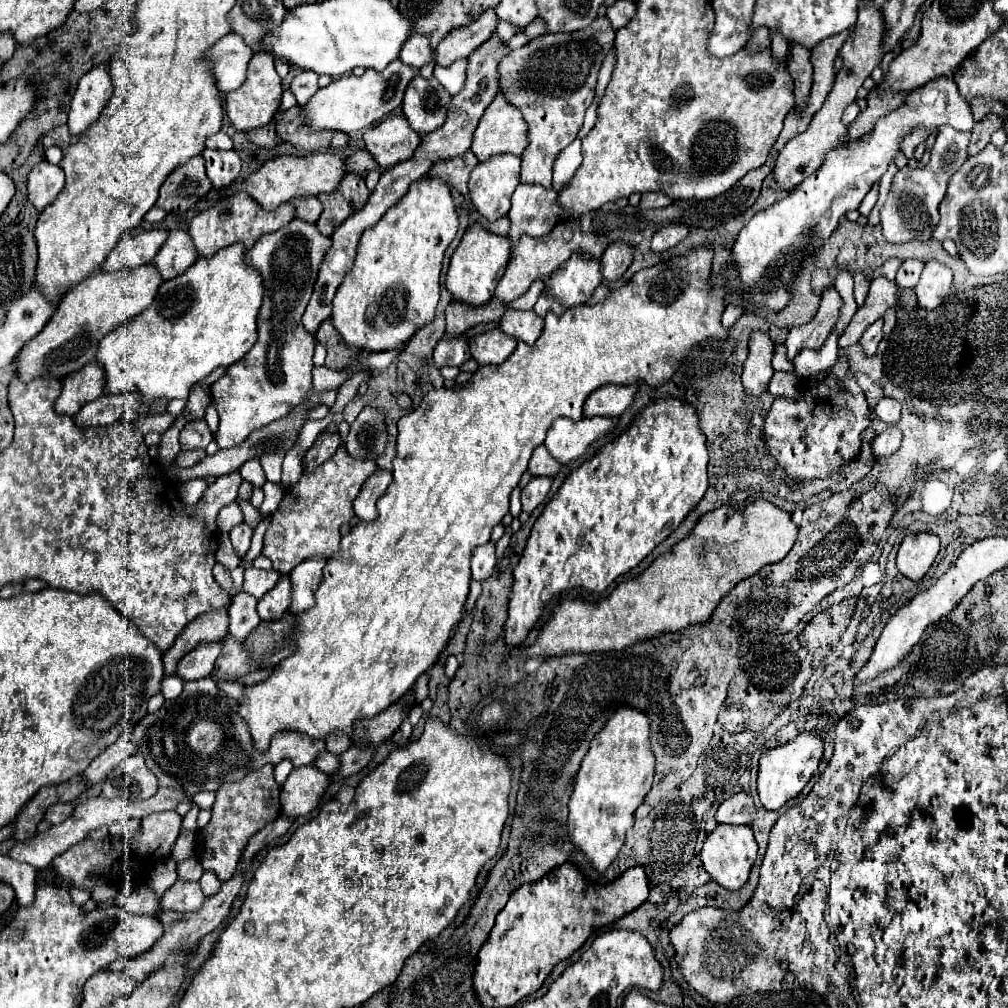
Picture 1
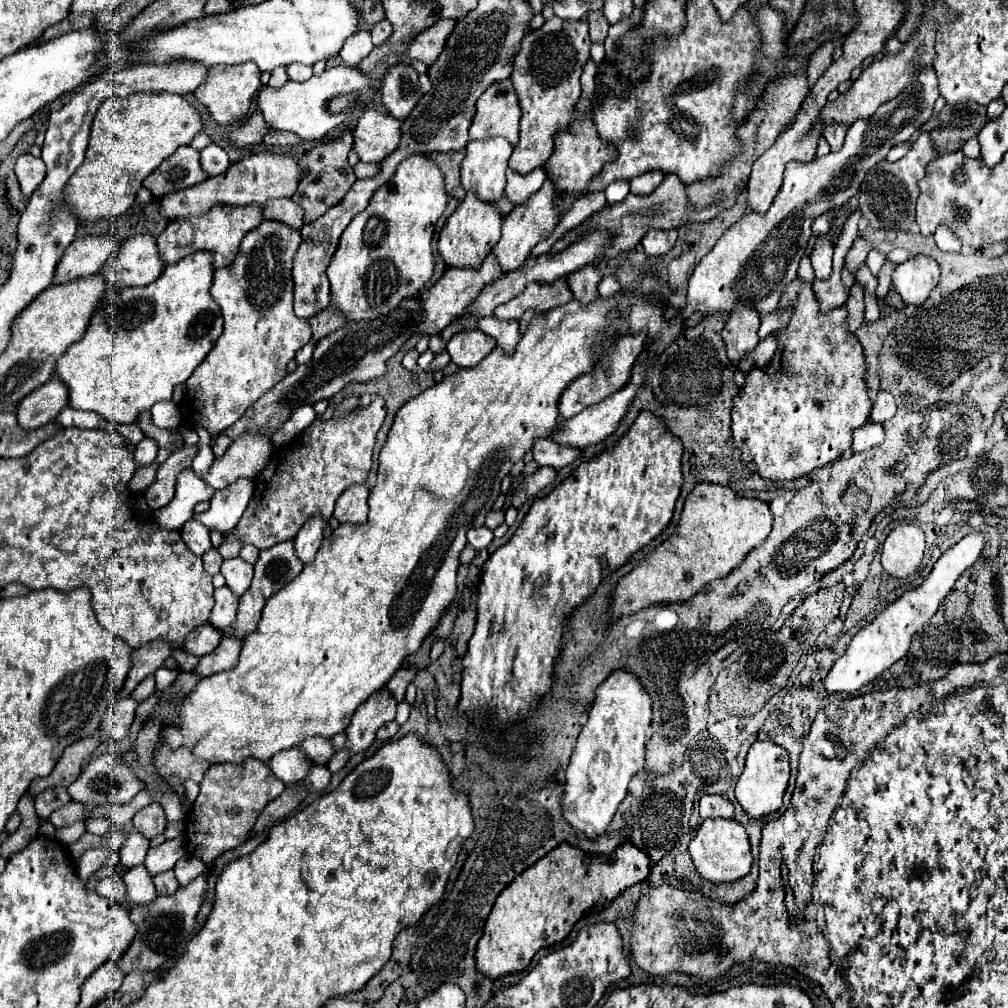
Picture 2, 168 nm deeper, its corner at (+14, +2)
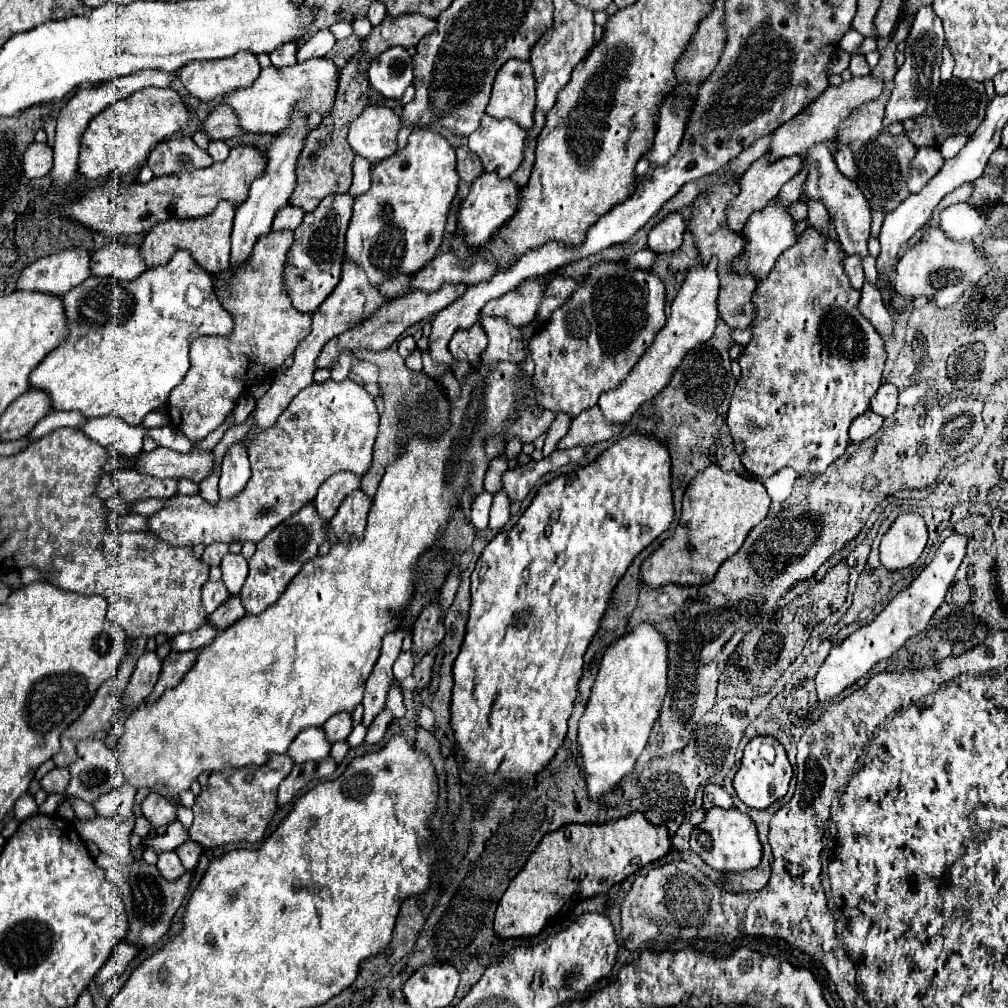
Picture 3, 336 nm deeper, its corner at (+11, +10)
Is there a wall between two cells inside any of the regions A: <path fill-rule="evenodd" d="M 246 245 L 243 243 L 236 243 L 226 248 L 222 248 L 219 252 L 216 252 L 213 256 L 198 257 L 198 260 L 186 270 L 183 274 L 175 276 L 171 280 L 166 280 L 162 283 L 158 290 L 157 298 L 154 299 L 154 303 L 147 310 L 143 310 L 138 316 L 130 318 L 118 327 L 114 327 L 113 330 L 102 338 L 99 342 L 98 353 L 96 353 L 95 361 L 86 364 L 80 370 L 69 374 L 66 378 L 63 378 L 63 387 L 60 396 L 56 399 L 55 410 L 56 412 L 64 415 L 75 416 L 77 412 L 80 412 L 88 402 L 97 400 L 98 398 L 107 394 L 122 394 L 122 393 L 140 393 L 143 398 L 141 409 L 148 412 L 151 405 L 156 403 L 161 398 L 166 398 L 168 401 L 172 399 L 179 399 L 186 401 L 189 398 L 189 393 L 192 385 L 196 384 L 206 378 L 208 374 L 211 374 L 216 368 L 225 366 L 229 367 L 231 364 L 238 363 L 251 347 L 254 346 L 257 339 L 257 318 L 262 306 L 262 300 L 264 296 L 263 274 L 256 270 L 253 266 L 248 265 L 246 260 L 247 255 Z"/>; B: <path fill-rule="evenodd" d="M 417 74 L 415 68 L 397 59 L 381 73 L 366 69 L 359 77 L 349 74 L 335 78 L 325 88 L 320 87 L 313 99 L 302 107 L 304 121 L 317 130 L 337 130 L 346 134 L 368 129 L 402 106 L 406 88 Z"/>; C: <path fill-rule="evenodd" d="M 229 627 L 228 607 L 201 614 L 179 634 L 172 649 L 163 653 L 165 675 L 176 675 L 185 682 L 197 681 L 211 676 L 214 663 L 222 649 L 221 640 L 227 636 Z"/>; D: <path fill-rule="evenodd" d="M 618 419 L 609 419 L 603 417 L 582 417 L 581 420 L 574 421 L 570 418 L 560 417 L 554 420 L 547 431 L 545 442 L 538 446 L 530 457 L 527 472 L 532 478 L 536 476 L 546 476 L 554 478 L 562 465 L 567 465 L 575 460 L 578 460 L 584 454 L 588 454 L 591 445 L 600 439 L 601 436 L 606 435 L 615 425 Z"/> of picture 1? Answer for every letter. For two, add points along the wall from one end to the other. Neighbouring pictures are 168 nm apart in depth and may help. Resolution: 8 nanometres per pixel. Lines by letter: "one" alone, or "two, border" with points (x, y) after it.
A: two, border (95, 361), (104, 370), (106, 392)
B: one
C: two, border (220, 642), (213, 641), (198, 644), (177, 663), (174, 670), (175, 674)
D: two, border (542, 445), (550, 455), (561, 465)

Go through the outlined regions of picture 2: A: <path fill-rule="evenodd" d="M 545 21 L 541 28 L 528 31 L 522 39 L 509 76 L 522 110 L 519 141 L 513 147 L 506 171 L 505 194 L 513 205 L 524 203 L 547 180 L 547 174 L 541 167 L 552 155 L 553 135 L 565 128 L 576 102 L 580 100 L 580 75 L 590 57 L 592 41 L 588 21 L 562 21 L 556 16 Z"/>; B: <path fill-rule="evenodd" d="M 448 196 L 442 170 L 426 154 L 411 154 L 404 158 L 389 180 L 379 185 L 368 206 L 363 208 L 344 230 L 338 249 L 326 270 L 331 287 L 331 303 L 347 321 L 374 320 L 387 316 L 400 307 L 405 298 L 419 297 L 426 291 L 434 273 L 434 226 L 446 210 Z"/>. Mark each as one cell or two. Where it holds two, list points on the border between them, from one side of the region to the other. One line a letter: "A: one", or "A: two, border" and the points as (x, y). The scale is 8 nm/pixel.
A: two, border (508, 167), (519, 172), (527, 172), (533, 167), (540, 168)
B: one

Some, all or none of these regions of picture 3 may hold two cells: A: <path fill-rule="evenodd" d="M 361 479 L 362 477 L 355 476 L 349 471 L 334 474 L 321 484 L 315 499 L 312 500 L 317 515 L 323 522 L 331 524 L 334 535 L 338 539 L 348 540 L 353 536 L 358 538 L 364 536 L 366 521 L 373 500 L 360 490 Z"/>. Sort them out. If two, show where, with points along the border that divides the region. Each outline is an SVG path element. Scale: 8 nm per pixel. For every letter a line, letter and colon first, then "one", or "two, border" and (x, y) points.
A: two, border (359, 489), (354, 489), (342, 500), (336, 512), (327, 522)

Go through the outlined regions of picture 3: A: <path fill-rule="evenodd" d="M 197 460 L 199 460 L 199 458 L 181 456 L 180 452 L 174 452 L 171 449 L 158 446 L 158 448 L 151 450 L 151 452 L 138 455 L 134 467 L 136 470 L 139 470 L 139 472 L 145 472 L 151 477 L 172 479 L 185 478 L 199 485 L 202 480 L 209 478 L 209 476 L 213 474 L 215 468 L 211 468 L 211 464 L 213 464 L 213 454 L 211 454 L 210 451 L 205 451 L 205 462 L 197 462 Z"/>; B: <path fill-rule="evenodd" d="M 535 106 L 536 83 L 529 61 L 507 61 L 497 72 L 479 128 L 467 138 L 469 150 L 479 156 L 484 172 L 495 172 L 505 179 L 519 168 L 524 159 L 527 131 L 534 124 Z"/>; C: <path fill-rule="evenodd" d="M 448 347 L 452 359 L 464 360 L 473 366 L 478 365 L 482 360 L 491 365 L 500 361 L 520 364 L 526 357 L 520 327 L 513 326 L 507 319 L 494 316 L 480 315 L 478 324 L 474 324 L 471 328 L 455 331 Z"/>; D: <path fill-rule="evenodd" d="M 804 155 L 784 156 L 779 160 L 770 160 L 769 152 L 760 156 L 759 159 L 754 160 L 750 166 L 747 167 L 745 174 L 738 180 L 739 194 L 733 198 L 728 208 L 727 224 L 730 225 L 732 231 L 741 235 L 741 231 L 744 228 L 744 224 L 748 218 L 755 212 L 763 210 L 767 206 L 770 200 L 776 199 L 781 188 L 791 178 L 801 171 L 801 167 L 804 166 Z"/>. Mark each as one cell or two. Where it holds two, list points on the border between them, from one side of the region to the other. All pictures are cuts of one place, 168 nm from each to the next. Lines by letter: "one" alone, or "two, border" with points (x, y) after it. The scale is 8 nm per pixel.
A: one
B: two, border (486, 112), (497, 119), (510, 118), (526, 131)
C: two, border (478, 323), (483, 328), (487, 338), (486, 348), (481, 355), (483, 359)
D: one

